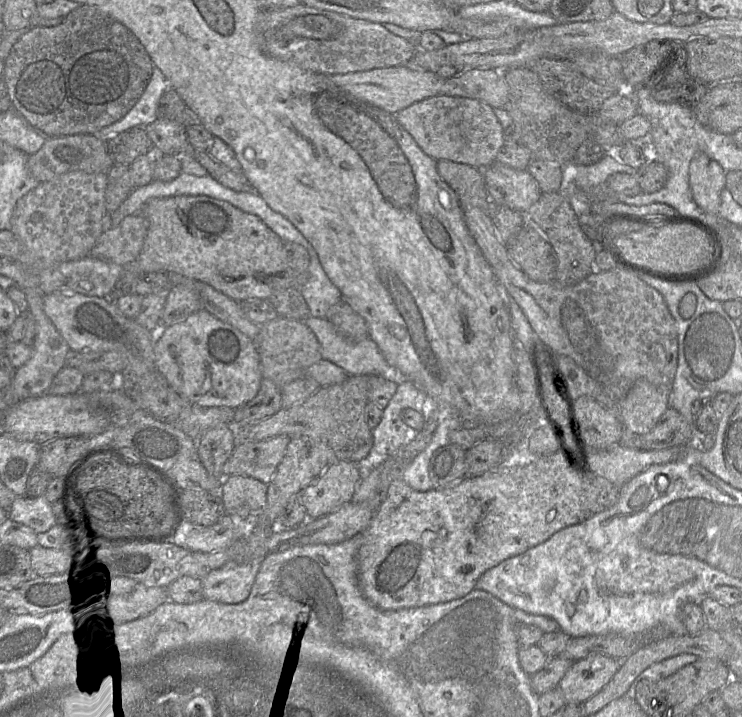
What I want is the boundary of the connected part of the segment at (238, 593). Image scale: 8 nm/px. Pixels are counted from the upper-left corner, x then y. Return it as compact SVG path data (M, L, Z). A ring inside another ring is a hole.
M260 562L227 564L207 573L201 581L202 598L235 604L245 600L260 568Z

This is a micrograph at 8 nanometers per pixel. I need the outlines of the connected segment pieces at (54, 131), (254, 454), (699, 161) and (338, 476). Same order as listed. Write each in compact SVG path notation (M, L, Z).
M80 5L55 26L28 29L4 61L4 82L11 108L50 138L93 134L123 118L146 89L154 63L140 40L101 9Z
M278 435L238 444L222 467L226 476L241 475L269 484L282 461L290 437Z
M696 152L689 164L689 185L695 203L706 213L718 214L726 172L703 152Z
M337 461L302 492L302 502L308 518L323 517L343 504L350 502L360 481L357 463Z

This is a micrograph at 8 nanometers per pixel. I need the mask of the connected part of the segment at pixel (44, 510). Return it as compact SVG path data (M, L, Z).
M44 496L16 497L7 513L9 519L31 528L37 534L48 531L56 524L51 504Z

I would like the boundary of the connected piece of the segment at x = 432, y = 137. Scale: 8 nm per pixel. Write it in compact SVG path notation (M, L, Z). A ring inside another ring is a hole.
M432 96L395 114L397 121L418 146L435 160L450 160L484 170L495 162L504 144L503 128L487 103L456 96Z

